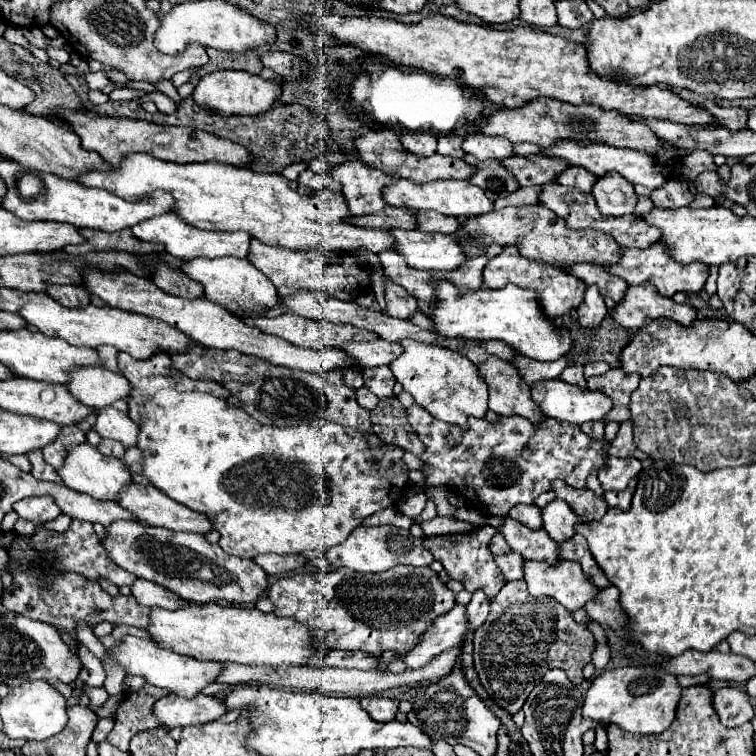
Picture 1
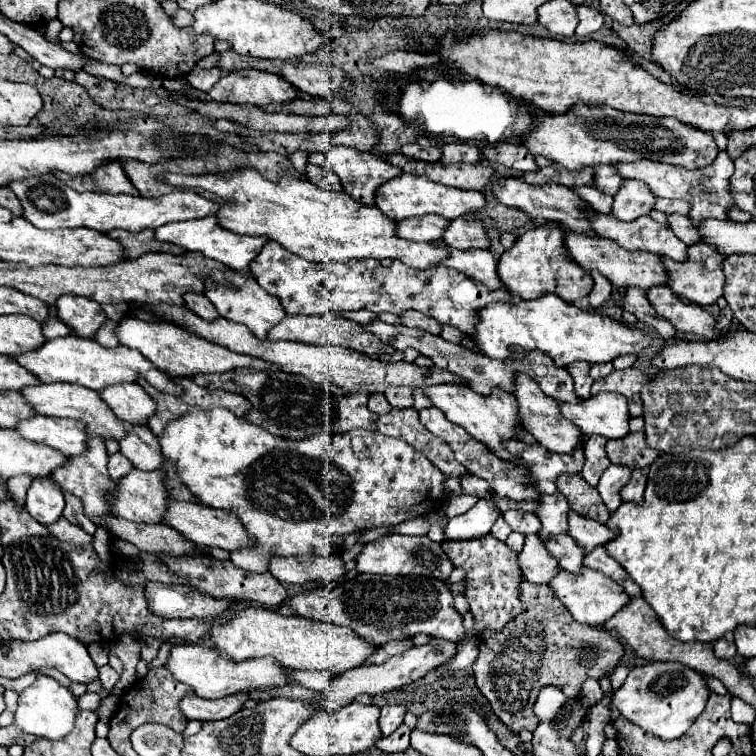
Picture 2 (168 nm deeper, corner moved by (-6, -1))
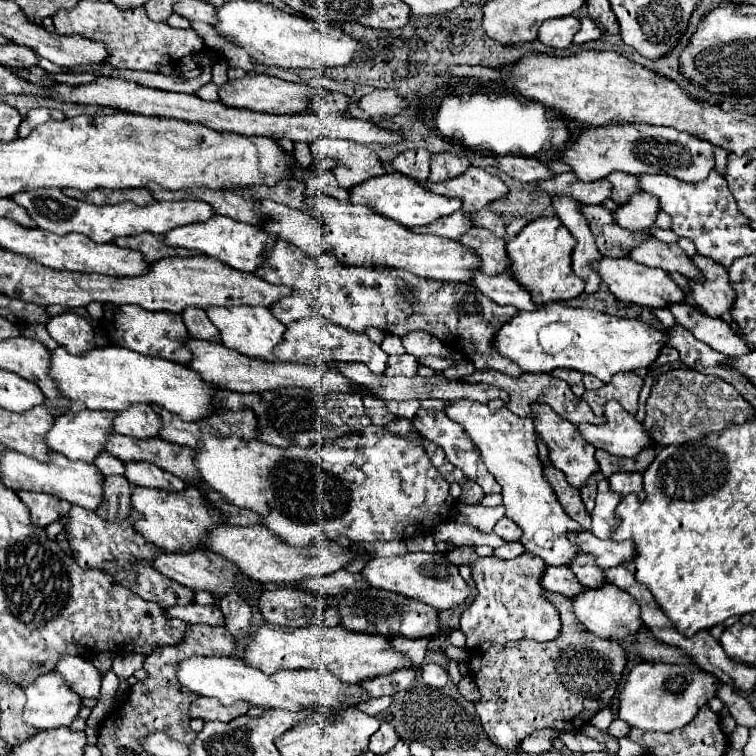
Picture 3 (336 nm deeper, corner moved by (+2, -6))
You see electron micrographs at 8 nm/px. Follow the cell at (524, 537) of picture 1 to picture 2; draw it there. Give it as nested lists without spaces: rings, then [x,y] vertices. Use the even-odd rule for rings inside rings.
[[[557,535],[557,539],[543,539],[543,545],[549,551],[549,555],[559,561],[561,569],[571,573],[581,571],[585,551],[569,535]]]

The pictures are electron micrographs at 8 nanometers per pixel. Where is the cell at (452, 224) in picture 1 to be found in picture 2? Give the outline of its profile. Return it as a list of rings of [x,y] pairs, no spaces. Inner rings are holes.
[[[467,217],[453,219],[449,227],[445,227],[443,241],[455,249],[473,249],[473,247],[487,249],[489,247],[485,227],[479,221],[467,219]]]

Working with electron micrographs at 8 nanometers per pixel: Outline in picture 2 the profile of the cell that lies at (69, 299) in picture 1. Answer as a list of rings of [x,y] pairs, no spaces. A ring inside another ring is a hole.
[[[63,295],[57,299],[55,307],[59,319],[79,337],[93,337],[107,319],[99,303],[79,295]]]

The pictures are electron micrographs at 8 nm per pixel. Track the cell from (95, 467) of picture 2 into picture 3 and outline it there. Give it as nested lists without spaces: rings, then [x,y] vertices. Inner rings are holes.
[[[73,506],[67,514],[69,524],[65,528],[67,534],[71,534],[71,550],[73,558],[81,568],[97,568],[105,574],[115,576],[119,584],[125,584],[125,588],[133,590],[137,596],[141,596],[147,602],[155,602],[161,608],[171,606],[185,606],[193,602],[195,592],[191,588],[185,588],[177,584],[175,580],[169,580],[161,572],[157,572],[151,562],[163,552],[161,548],[155,548],[153,544],[147,544],[147,540],[133,528],[133,520],[127,518],[123,522],[103,522],[97,512],[85,510],[81,506]]]

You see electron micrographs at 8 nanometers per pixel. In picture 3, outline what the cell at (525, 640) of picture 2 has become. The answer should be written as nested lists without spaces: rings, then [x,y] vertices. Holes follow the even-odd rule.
[[[545,592],[545,596],[557,606],[563,620],[563,628],[557,640],[547,644],[535,640],[519,640],[505,646],[489,644],[479,652],[477,664],[469,664],[473,680],[481,692],[481,700],[475,704],[475,708],[481,718],[483,730],[495,746],[505,750],[515,750],[525,736],[541,728],[555,728],[559,732],[581,730],[595,716],[595,712],[611,704],[619,688],[623,668],[627,664],[627,650],[623,646],[619,646],[613,640],[597,638],[595,634],[587,632],[585,626],[577,624],[577,618],[573,616],[573,604],[569,598],[559,596],[555,592]]]

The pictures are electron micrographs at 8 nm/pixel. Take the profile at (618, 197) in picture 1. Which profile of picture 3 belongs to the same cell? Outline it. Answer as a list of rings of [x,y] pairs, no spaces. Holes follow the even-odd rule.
[[[647,192],[635,194],[625,206],[613,212],[617,224],[627,230],[647,230],[655,224],[659,214],[659,200]]]

